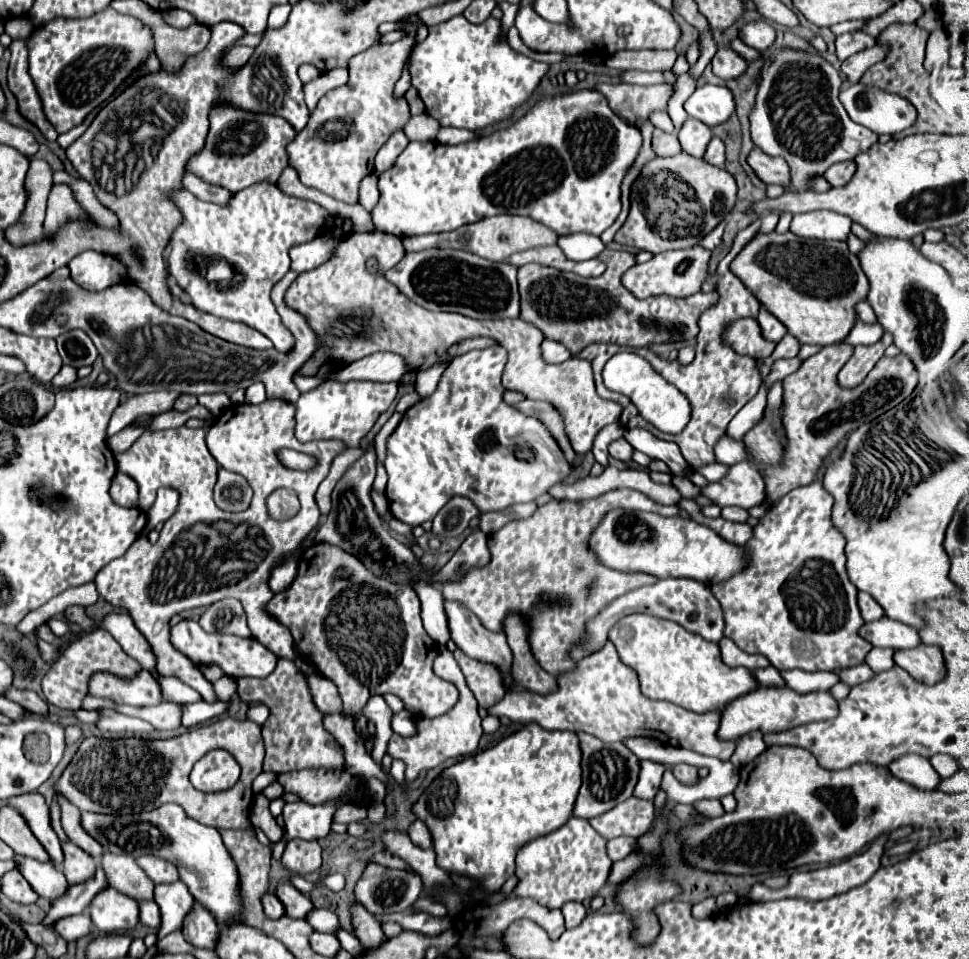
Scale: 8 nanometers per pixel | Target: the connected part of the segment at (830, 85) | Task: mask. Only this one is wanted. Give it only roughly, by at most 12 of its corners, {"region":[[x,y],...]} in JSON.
{"region":[[784,49],[758,81],[750,133],[792,191],[878,143],[838,101],[840,73]]}

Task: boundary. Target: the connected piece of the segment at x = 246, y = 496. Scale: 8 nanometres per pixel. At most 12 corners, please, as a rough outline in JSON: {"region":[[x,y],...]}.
{"region":[[218,471],[214,501],[222,511],[244,511],[252,489],[242,475]]}

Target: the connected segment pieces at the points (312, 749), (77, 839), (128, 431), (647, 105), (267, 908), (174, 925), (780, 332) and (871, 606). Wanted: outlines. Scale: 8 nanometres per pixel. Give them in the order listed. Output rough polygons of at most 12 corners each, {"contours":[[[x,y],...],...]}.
{"contours":[[[278,657],[238,695],[270,707],[264,771],[344,769],[306,675]],[[56,793],[62,827],[72,843],[94,859],[102,857],[102,845],[84,833],[82,815],[64,795]],[[136,425],[108,439],[114,455],[126,451],[140,435]],[[668,83],[598,85],[612,111],[642,127],[654,111],[666,111]],[[274,893],[264,895],[264,913],[270,919],[286,915]],[[182,881],[156,885],[164,925],[157,936],[182,929],[194,897]],[[760,309],[756,321],[768,341],[786,335],[784,325],[772,313]],[[858,593],[866,623],[884,617],[884,609],[868,593]]]}

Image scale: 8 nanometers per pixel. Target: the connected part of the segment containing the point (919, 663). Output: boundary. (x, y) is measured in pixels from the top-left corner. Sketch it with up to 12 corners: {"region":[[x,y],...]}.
{"region":[[920,643],[896,651],[894,661],[916,681],[936,685],[944,679],[938,647]]}

